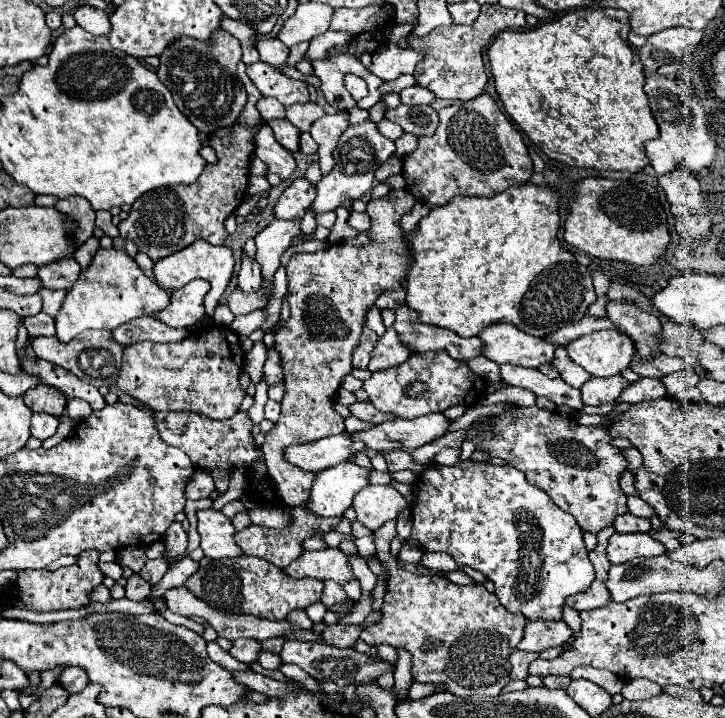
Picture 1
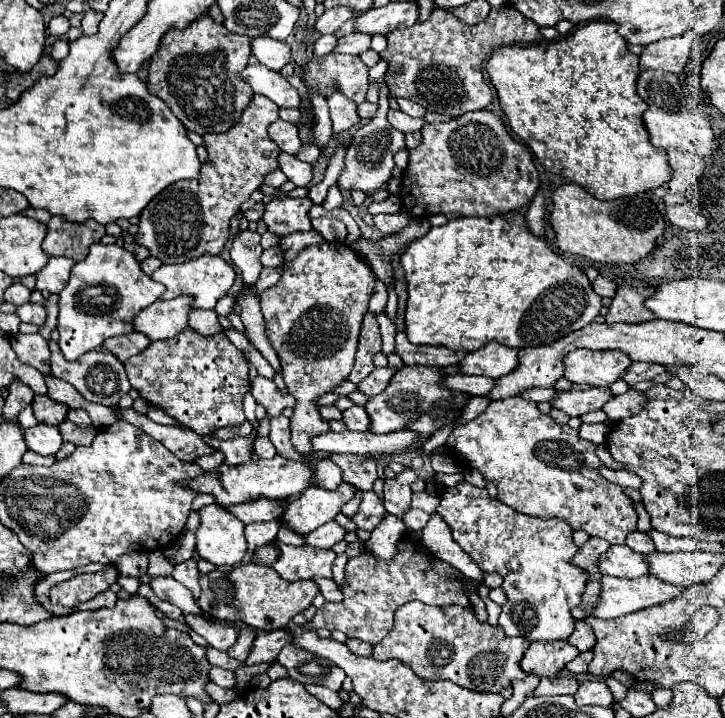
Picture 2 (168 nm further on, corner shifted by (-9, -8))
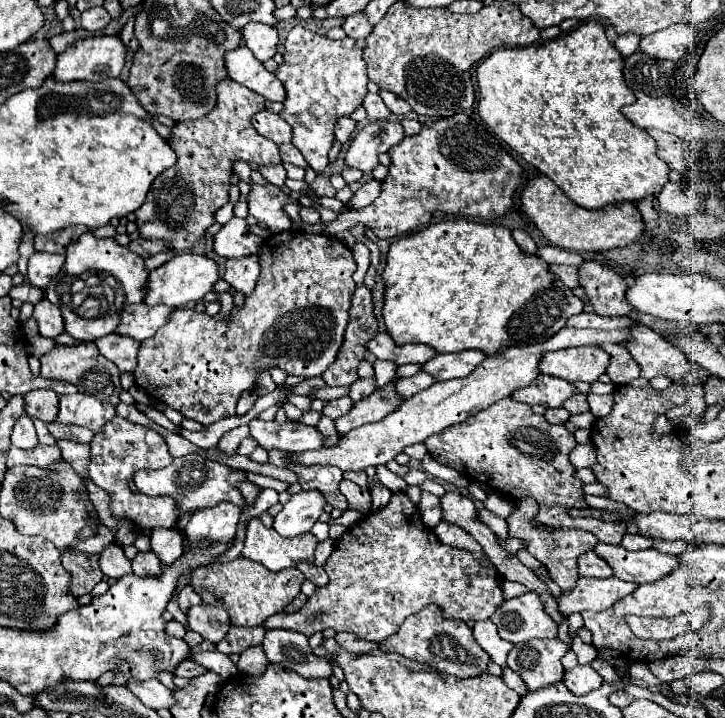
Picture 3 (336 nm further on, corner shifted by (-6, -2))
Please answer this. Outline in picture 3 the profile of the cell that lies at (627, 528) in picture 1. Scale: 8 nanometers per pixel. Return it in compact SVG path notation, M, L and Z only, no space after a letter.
M627 532L627 534L623 536L621 546L623 546L625 550L647 550L647 548L651 548L651 546L653 546L653 538Z

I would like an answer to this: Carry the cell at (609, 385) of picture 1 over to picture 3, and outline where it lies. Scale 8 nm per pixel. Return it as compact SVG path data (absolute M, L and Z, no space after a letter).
M543 374L541 378L537 378L537 382L531 382L529 386L515 390L513 398L519 402L527 402L531 406L543 404L545 408L561 408L563 402L577 392L579 390L571 382Z

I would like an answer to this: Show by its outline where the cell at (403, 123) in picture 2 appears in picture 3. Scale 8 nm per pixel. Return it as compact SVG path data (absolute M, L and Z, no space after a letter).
M367 94L365 100L363 100L363 106L367 110L369 120L387 120L387 118L391 118L389 108L385 106L385 102L379 94Z

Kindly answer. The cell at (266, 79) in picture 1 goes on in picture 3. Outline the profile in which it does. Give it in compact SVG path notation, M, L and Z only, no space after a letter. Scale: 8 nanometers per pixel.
M239 46L237 50L231 50L225 56L225 66L229 72L229 78L255 90L265 100L285 100L285 86L281 80L277 80L275 74L267 72L265 66L253 56L253 52L245 46Z

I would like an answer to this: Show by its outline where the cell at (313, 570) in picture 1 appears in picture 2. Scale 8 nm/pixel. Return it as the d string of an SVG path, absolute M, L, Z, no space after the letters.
M280 540L268 542L270 546L278 544L280 556L272 568L288 582L314 578L314 576L326 576L332 578L332 562L336 554L332 550L322 550L314 546L286 546Z

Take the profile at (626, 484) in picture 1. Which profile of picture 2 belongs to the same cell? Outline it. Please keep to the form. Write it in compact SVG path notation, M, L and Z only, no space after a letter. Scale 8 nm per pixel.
M600 466L598 468L598 472L606 478L606 480L610 480L612 484L616 484L616 486L630 486L630 488L640 488L640 480L638 480L638 476L634 474L634 472L626 472L626 470L612 470L612 468L606 468L606 466Z

